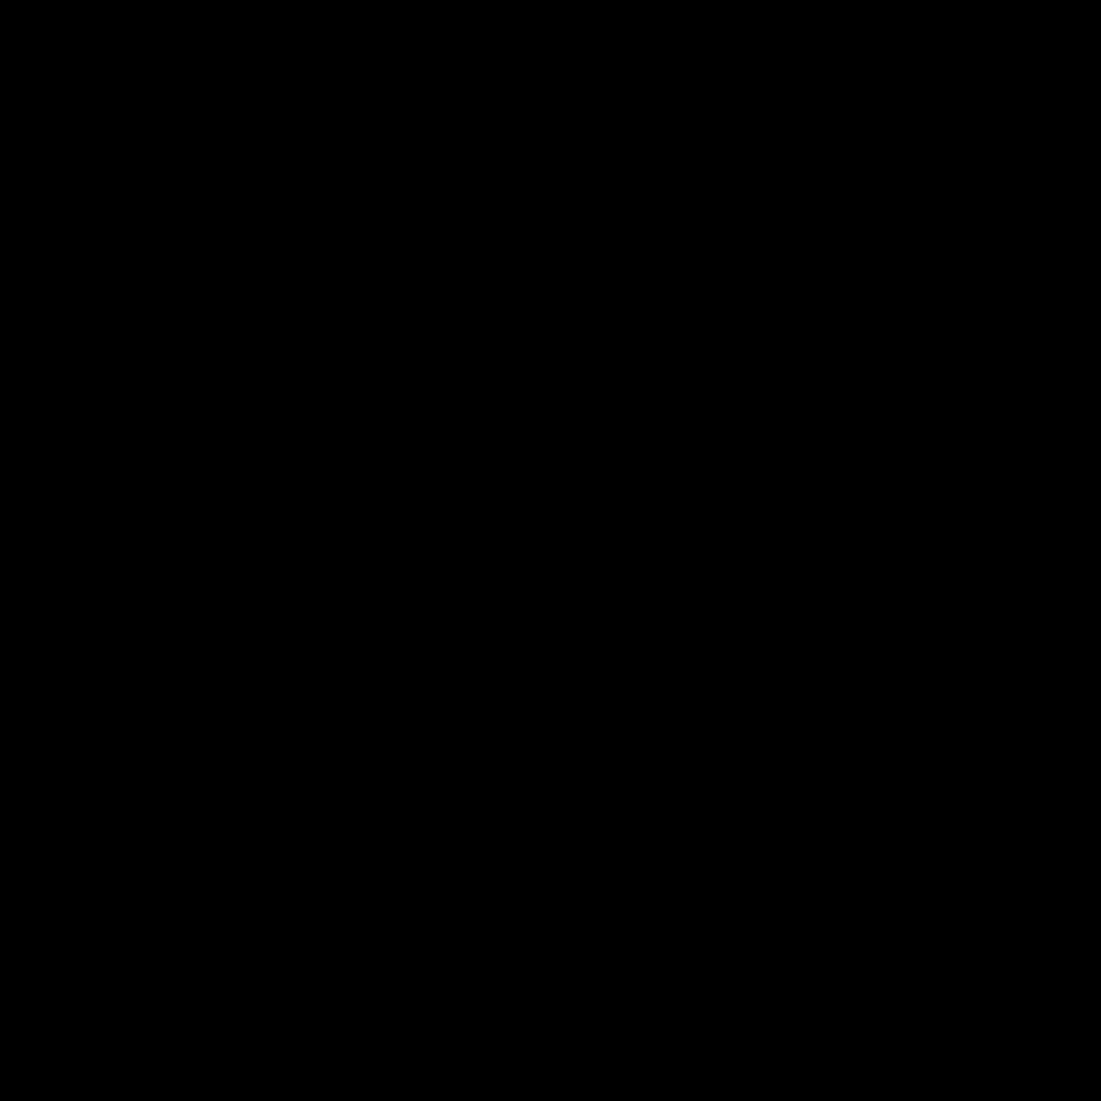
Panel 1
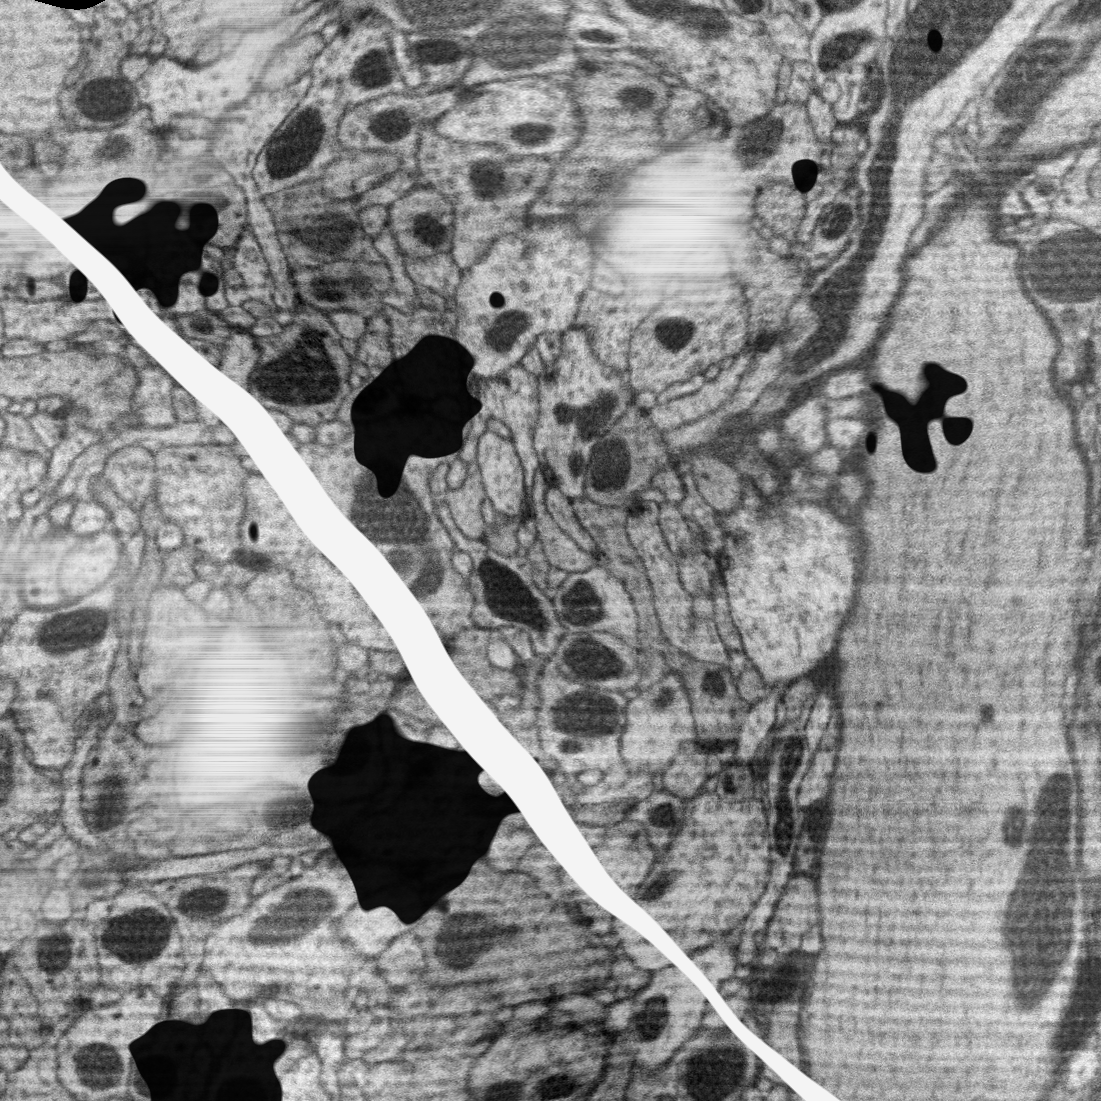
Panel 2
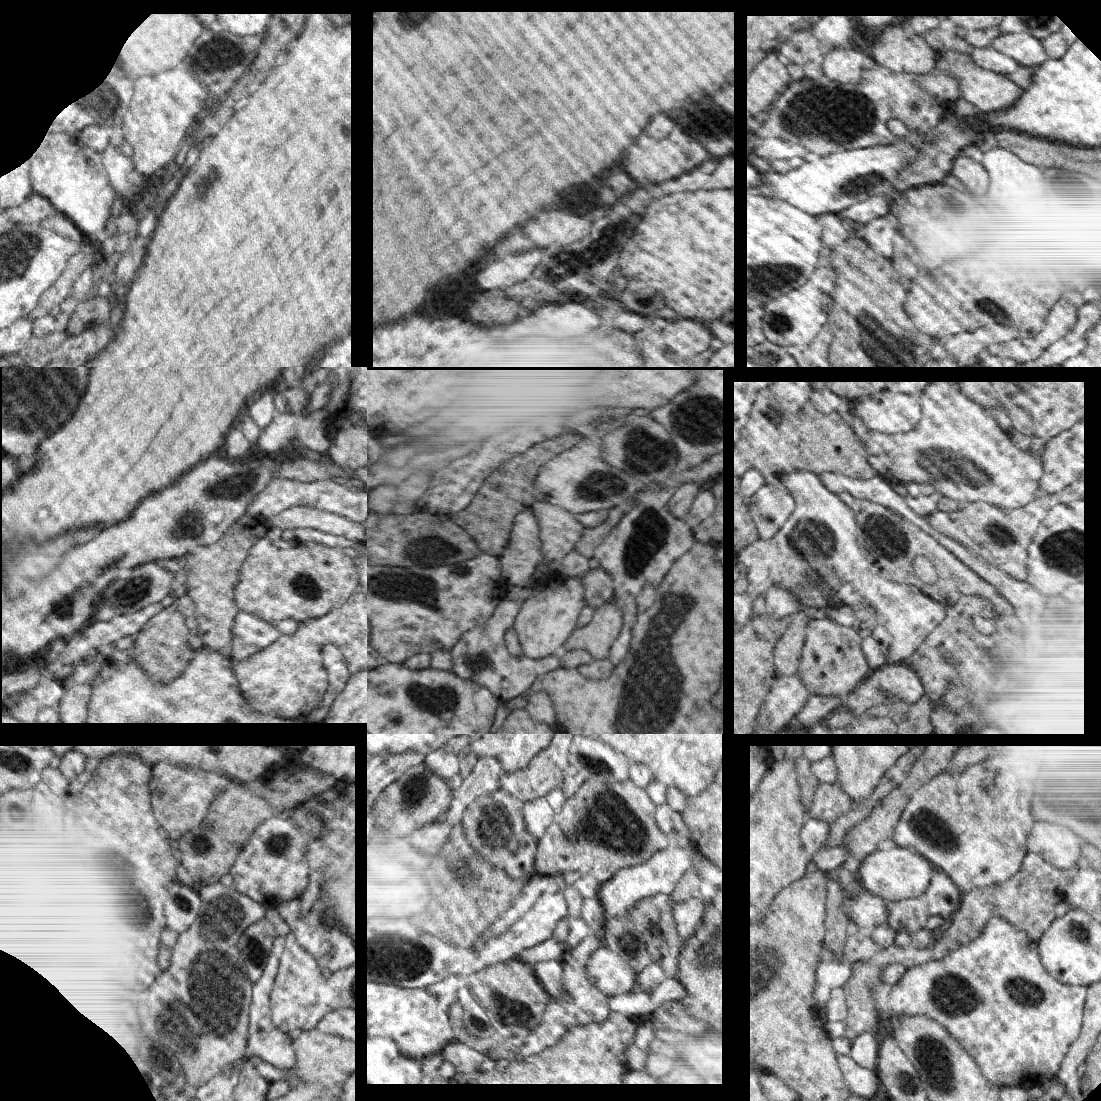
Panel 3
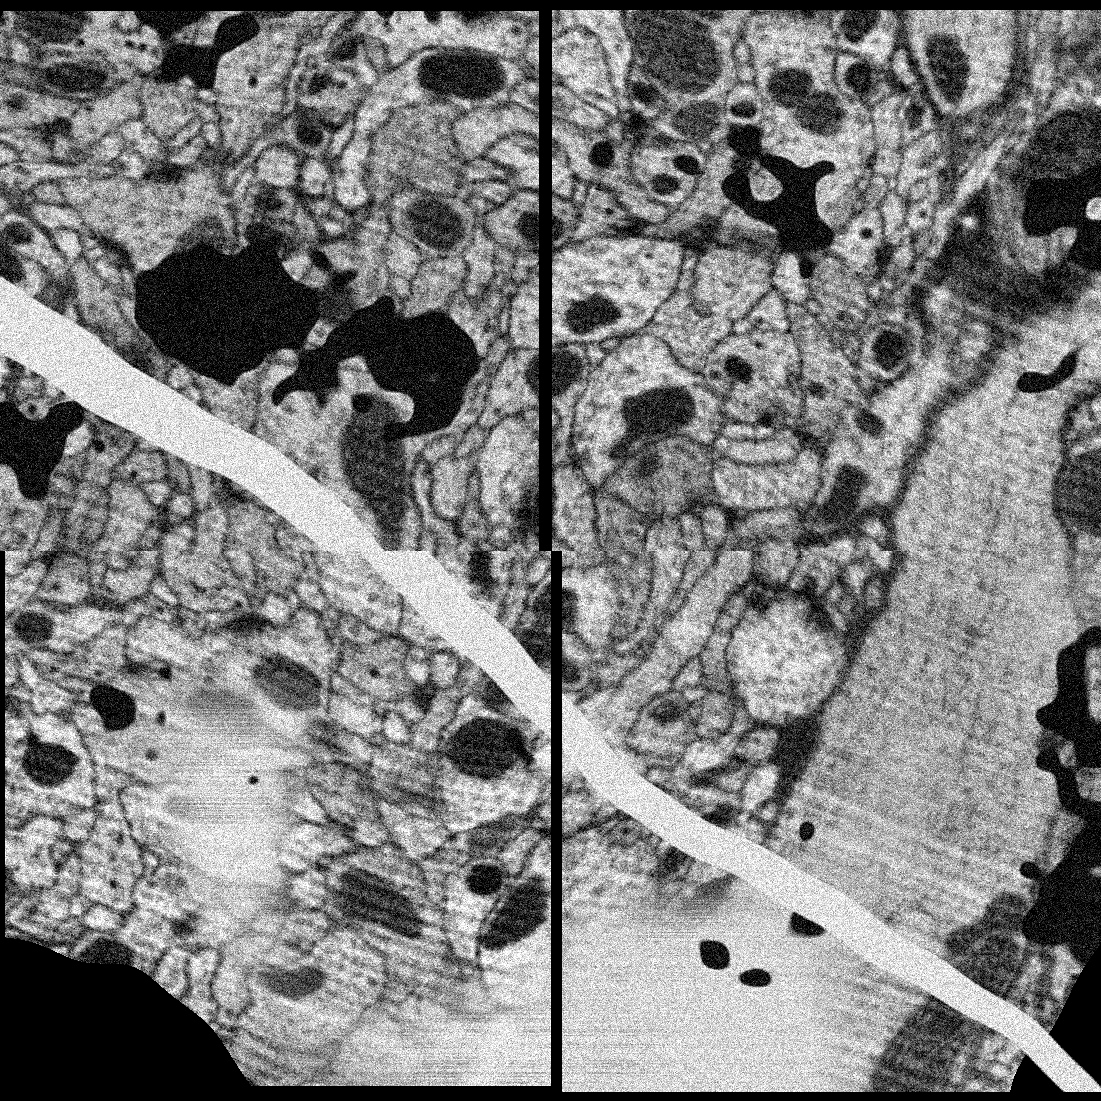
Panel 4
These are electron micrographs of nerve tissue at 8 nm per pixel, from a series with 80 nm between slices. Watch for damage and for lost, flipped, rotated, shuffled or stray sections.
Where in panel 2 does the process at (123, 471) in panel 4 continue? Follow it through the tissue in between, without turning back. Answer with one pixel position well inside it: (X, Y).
(178, 570)

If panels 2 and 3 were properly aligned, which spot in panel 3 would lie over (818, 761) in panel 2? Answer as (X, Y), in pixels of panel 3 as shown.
(536, 240)

